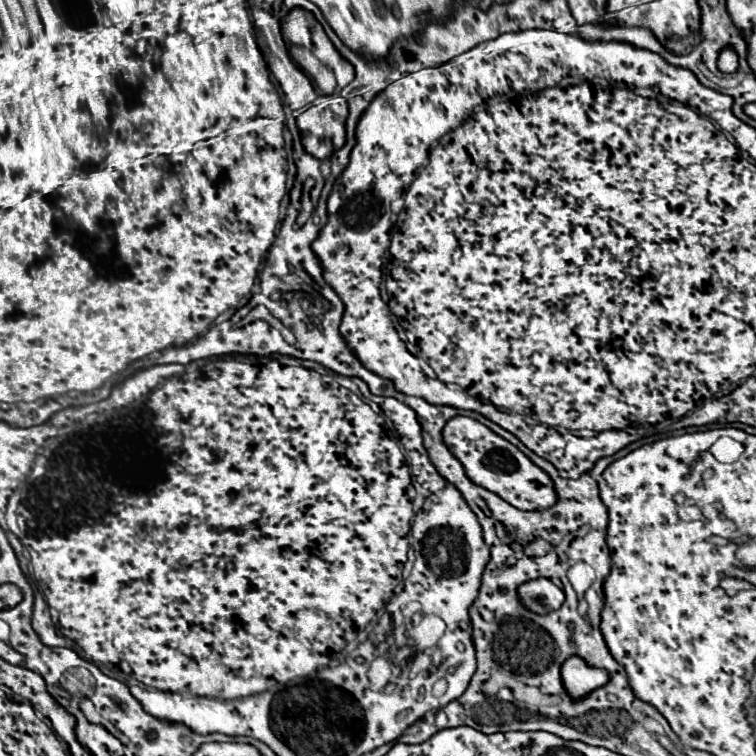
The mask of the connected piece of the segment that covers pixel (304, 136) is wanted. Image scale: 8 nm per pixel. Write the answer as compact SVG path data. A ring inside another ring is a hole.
M340 95L320 101L296 117L302 147L316 159L328 159L332 151L346 143L348 103Z

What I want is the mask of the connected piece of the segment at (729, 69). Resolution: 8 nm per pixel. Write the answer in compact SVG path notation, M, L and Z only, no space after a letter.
M724 49L724 51L720 53L720 57L718 57L718 69L720 69L722 73L734 73L736 67L738 67L738 57L736 57L736 53L734 53L732 49Z

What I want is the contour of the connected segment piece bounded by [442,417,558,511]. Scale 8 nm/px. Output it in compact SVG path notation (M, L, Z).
M454 417L446 423L444 443L450 453L464 465L466 475L480 487L500 495L504 501L522 511L538 511L548 509L558 501L554 481L546 471L536 467L518 447L490 431L476 419L470 417Z

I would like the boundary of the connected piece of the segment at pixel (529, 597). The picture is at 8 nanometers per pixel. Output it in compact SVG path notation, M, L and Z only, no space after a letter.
M534 579L518 587L518 599L522 599L522 605L528 611L540 615L540 611L548 613L560 609L560 605L564 603L564 591L550 579Z

